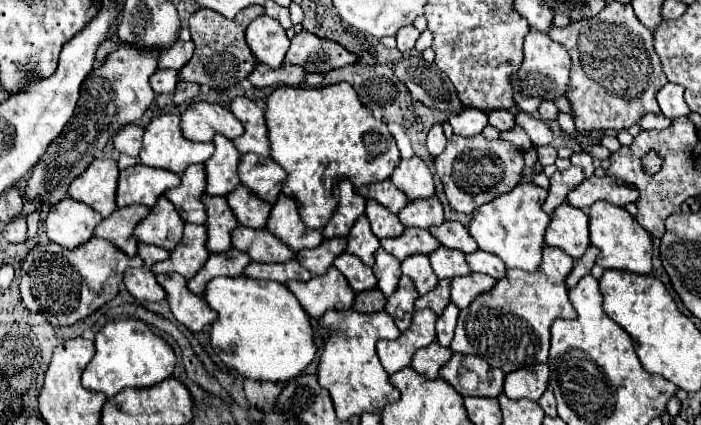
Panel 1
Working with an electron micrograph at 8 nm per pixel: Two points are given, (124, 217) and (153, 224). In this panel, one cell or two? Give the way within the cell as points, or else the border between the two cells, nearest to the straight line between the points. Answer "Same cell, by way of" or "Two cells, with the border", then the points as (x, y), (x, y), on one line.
Two cells, with the border (140, 243), (140, 240), (135, 236), (134, 231), (137, 229), (139, 222), (142, 222), (149, 215), (150, 209)

